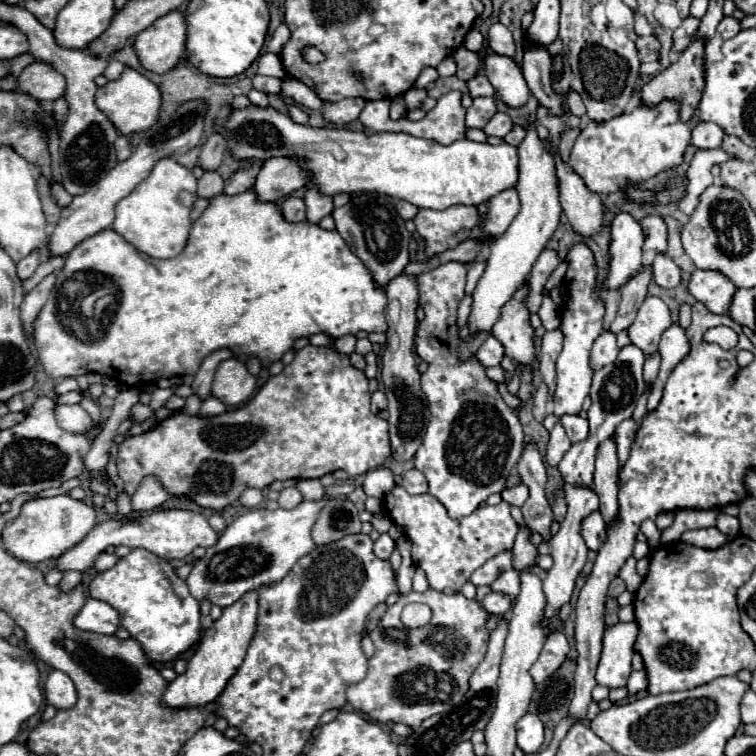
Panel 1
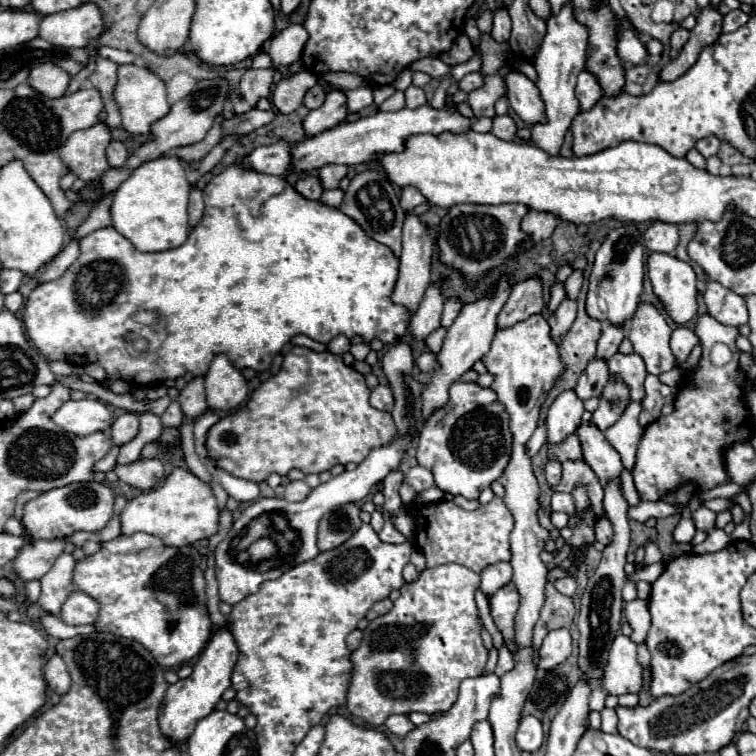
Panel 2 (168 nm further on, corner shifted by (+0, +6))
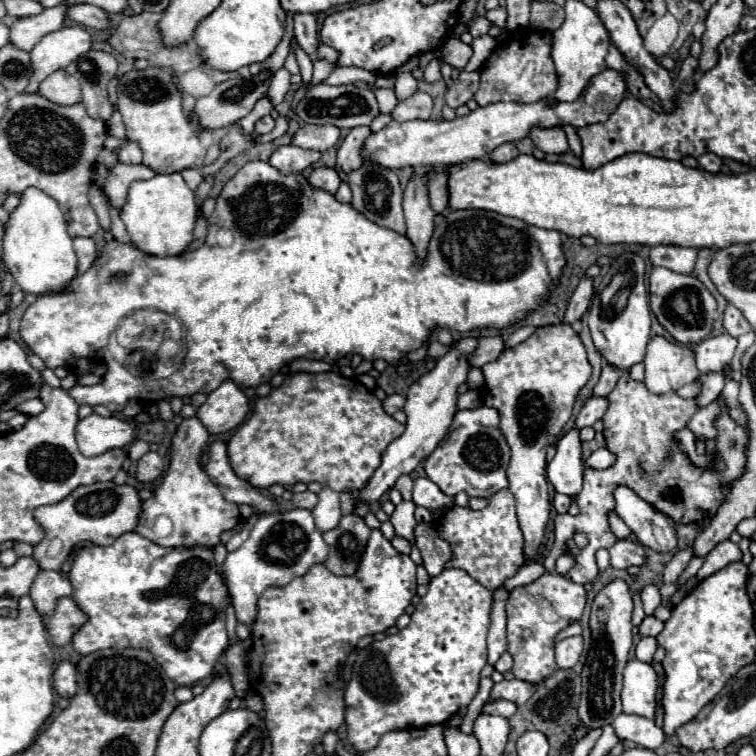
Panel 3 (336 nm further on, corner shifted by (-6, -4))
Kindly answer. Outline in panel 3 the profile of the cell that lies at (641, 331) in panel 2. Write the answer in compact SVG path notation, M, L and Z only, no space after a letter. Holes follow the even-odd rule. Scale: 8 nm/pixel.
M653 336L649 340L643 364L645 386L655 394L675 392L699 376L693 352L669 342L665 336Z

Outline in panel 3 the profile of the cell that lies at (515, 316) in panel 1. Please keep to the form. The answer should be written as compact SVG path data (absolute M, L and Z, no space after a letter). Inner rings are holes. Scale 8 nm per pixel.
M557 324L541 326L525 342L505 350L497 360L485 364L481 370L487 386L485 404L499 412L499 428L511 448L507 480L517 502L517 520L525 540L523 554L531 560L543 544L551 512L545 476L545 450L559 438L565 422L569 420L575 398L591 376L591 364L587 362L579 334L569 324Z

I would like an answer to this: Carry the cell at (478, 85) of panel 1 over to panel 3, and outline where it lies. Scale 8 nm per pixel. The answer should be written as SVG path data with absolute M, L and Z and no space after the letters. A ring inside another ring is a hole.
M461 72L461 76L455 80L453 88L447 90L447 104L451 108L457 108L461 104L467 104L467 100L471 100L475 96L479 88L479 72Z

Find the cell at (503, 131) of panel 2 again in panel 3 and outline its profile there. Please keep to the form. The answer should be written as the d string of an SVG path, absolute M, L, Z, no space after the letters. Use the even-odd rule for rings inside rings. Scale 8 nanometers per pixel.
M505 142L505 144L497 146L497 148L489 154L489 158L491 158L491 162L507 162L507 160L513 160L517 154L519 154L517 146L515 146L513 142Z

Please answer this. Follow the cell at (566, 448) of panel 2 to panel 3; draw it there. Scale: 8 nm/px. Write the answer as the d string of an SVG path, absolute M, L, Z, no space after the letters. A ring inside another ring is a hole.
M623 372L617 386L609 394L609 410L603 416L603 422L605 422L603 432L607 438L607 448L613 454L617 454L617 462L611 468L604 470L584 468L583 488L575 496L579 514L577 516L561 514L555 518L555 544L543 562L545 569L548 572L555 569L557 558L563 554L563 550L567 550L565 542L573 536L575 530L579 530L579 532L587 534L589 542L581 550L581 554L575 556L577 564L569 572L569 576L577 584L587 584L587 582L595 580L595 576L599 574L599 568L595 562L595 552L599 548L613 546L613 542L617 540L605 520L607 512L615 508L613 488L617 484L625 484L625 486L633 488L645 502L653 504L659 512L673 518L677 524L693 524L703 518L715 516L721 500L729 492L729 490L721 488L721 484L737 480L745 470L745 460L747 460L745 446L749 442L747 432L729 418L723 404L721 404L721 408L723 408L723 414L715 422L717 430L719 430L715 462L713 462L713 468L709 466L709 468L701 470L701 468L693 466L679 452L679 448L673 442L673 434L677 430L685 428L687 420L699 410L695 400L693 398L683 400L675 392L653 394L645 388L643 382L637 382L637 380L629 378L627 372Z

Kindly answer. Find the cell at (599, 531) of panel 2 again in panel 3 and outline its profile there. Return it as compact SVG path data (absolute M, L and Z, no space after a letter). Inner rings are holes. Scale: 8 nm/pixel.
M617 540L611 548L611 566L615 568L629 568L629 566L643 566L645 564L645 550L639 544L629 540Z

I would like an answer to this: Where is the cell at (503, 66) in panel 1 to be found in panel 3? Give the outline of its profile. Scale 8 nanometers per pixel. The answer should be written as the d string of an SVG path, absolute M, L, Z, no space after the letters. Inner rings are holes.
M533 126L531 132L529 132L529 138L545 154L549 154L549 152L551 154L563 154L569 148L567 146L567 138L565 138L565 132L559 126L551 126L551 128Z

